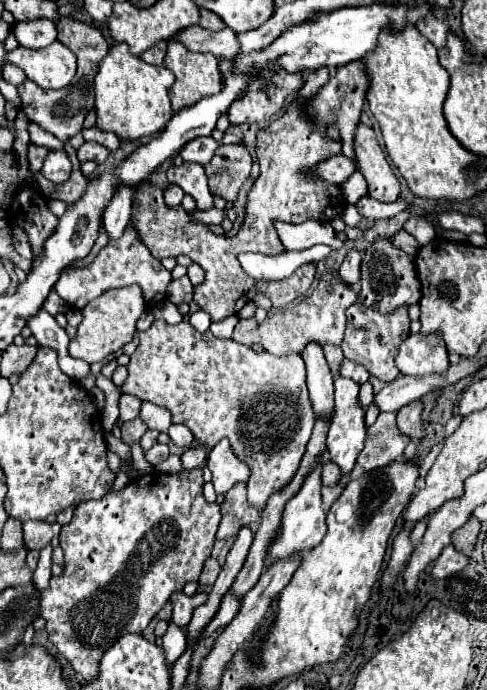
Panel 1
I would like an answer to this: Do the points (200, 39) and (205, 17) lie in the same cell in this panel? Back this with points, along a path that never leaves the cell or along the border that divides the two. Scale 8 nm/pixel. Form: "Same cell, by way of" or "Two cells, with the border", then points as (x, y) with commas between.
Two cells, with the border (198, 25), (201, 26), (203, 29), (211, 30), (214, 32), (227, 28)

